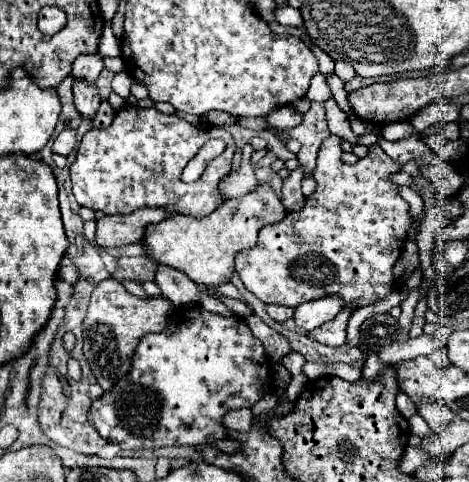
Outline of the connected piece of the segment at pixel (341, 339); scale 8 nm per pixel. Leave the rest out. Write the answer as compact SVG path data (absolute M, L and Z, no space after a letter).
M342 310L332 322L316 328L310 332L310 338L314 342L326 344L326 346L342 346L346 342L346 324L352 310Z

